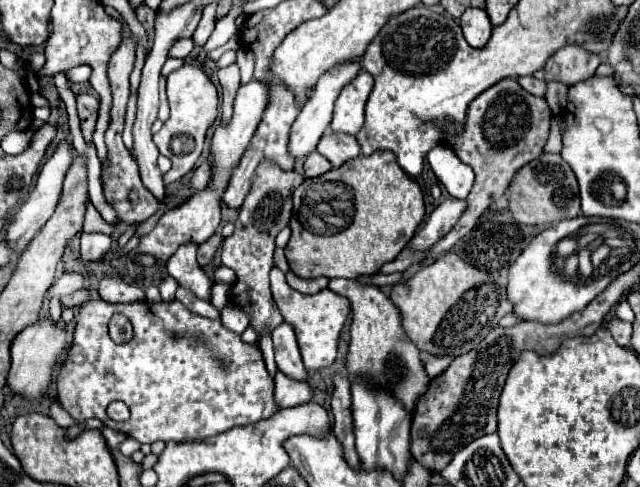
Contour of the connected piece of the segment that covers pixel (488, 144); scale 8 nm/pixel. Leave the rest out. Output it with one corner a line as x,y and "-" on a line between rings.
515,78
499,80
469,104
465,116
465,132
451,140
451,148
465,164
475,170
475,188
467,196
467,208
463,210
457,224
425,256
441,256
443,252
449,252
455,242
475,226
489,204
505,194
515,172
527,162
541,156
543,146
549,138
549,120
551,112
545,98
531,96
519,86

